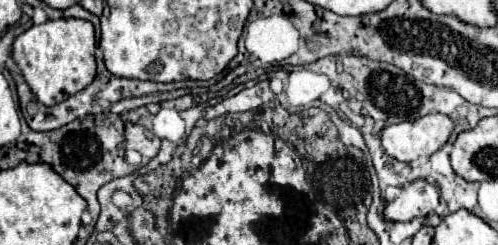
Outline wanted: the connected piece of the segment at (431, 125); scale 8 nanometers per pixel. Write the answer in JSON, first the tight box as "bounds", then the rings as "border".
{"bounds":[381,112,453,162],"border":[[[433,112],[411,122],[385,126],[381,132],[383,150],[401,162],[413,162],[437,152],[451,136],[453,120]]]}

